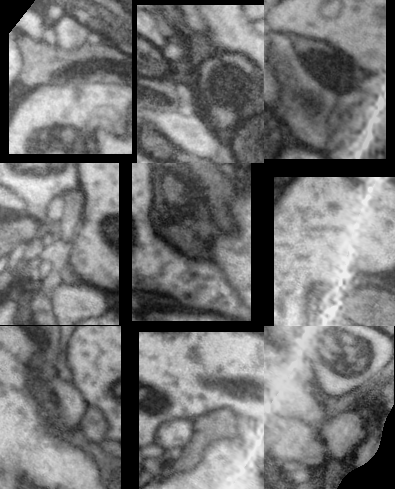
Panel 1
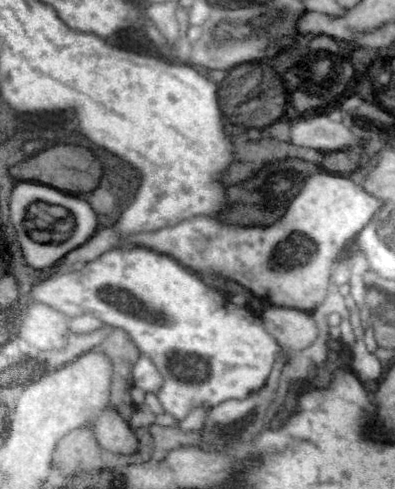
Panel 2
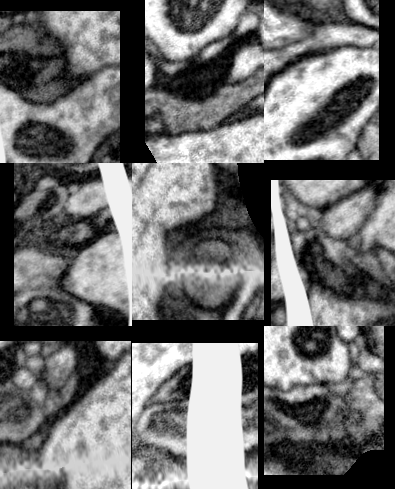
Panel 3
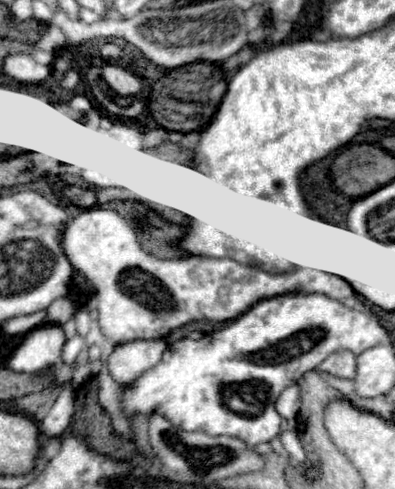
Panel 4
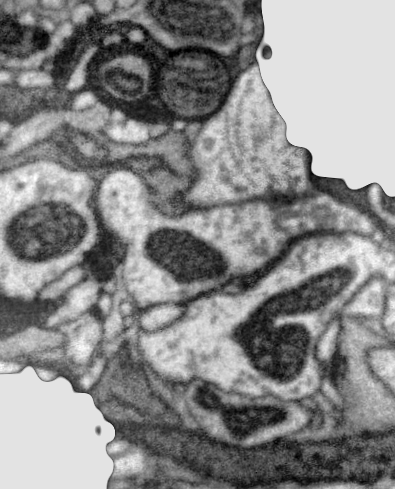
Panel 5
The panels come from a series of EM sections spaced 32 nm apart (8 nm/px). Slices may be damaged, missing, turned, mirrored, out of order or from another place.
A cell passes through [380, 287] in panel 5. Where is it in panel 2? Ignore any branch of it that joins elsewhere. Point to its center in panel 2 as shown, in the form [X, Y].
[81, 325]

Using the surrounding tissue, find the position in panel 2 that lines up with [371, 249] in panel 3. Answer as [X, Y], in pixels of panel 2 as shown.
[284, 369]

